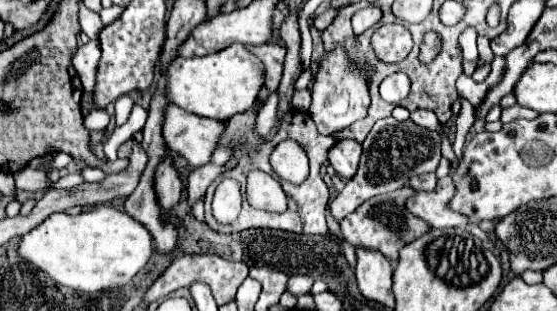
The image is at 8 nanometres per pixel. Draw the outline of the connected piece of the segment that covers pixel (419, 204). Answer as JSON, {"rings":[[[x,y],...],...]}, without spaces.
{"rings":[[[443,177],[437,181],[435,191],[427,193],[417,189],[405,203],[405,207],[417,215],[419,219],[427,221],[431,227],[437,229],[445,229],[445,227],[465,227],[467,225],[467,217],[453,213],[447,203],[455,193],[455,185],[451,177]]]}

